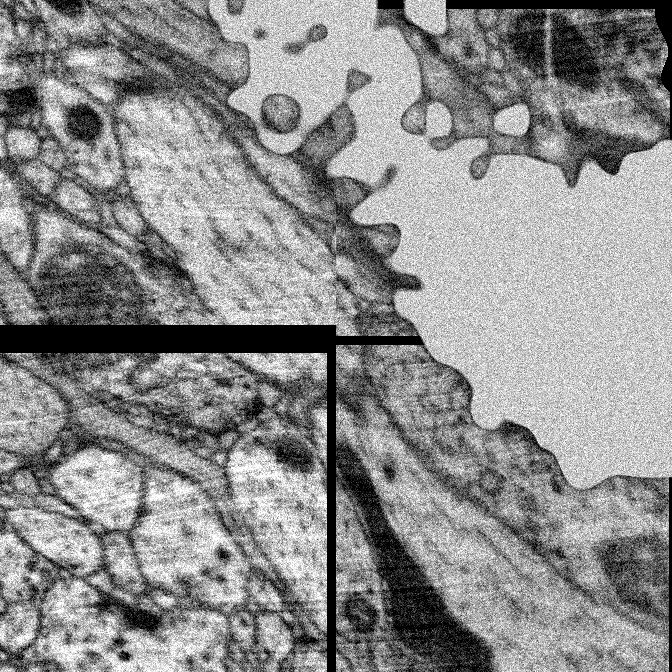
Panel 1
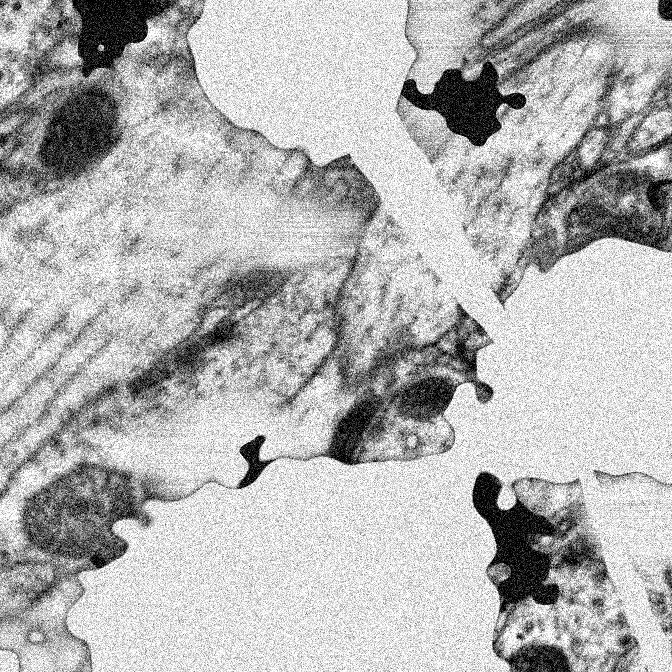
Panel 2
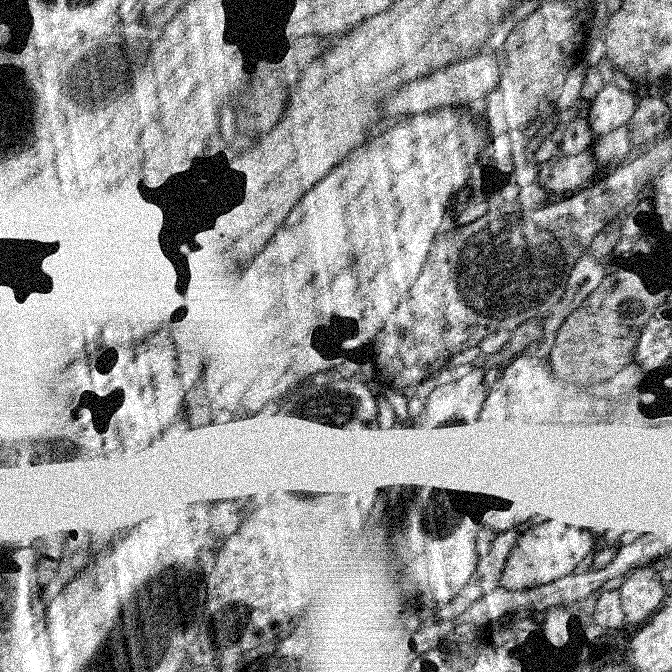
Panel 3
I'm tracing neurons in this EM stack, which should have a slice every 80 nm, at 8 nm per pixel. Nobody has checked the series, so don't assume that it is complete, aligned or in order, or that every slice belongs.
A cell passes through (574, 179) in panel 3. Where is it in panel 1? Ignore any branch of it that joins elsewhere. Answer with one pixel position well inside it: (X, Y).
(70, 197)

